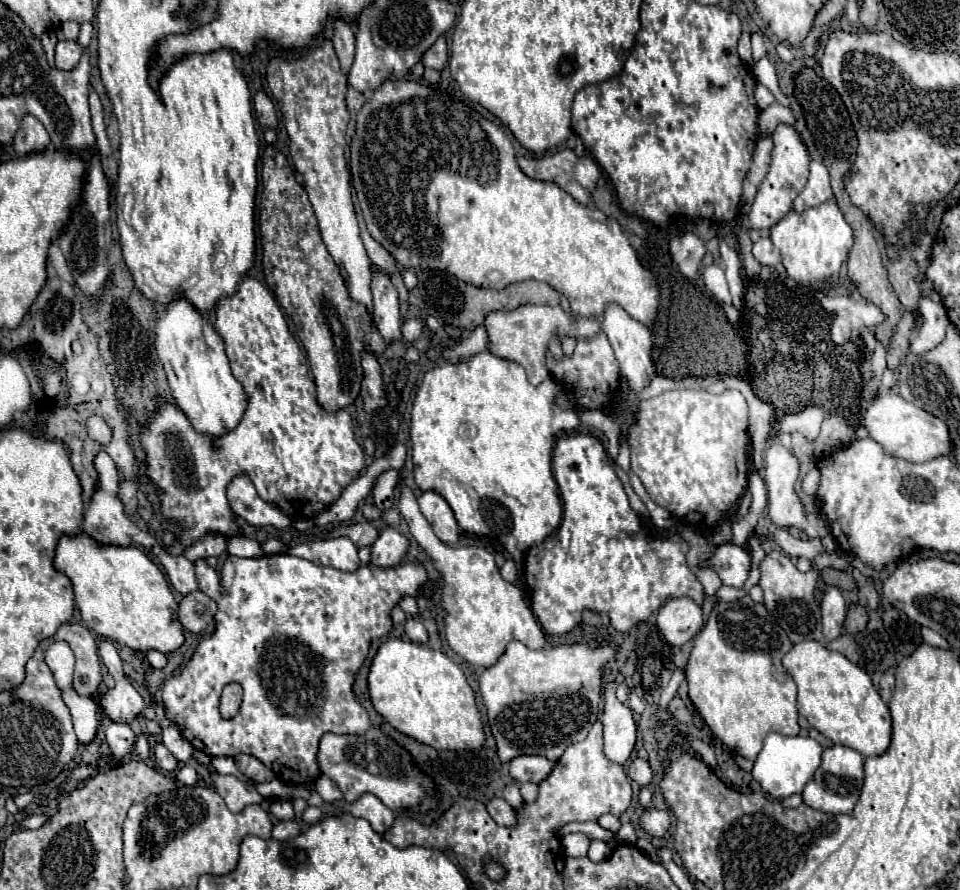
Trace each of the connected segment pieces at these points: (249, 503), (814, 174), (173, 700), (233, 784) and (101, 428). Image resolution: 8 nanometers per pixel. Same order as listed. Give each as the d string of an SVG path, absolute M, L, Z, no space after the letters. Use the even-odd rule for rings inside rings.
M238 476L230 482L228 500L232 510L248 524L264 524L264 508L272 506L264 504L264 500L258 498L252 482L246 476Z
M814 160L814 162L810 162L810 178L808 178L808 184L798 194L798 198L794 200L792 210L802 212L806 208L814 208L814 206L824 204L830 198L832 198L830 172L828 172L828 168L820 160Z
M270 554L270 556L262 556L260 560L240 560L236 556L228 556L226 564L222 566L220 572L220 584L222 584L222 600L218 606L218 612L214 616L216 620L216 630L210 638L202 640L192 656L192 660L186 664L186 668L182 670L182 674L178 678L168 678L162 686L162 704L164 704L164 712L166 718L170 722L174 722L180 730L180 734L196 748L206 752L208 756L238 756L238 754L252 754L256 756L260 762L264 762L268 768L274 770L274 774L278 774L278 778L286 784L310 784L316 782L320 778L320 770L318 770L318 744L320 738L326 732L332 734L364 734L370 728L370 720L368 720L368 712L362 708L362 704L354 698L352 692L352 684L356 674L360 672L368 652L370 652L370 644L374 640L378 640L380 636L386 636L392 630L392 620L390 620L390 610L396 606L396 602L406 596L412 594L416 596L416 590L426 582L426 570L420 564L400 564L394 568L380 568L380 566L360 566L356 572L342 572L330 566L316 566L304 558L292 556L292 554ZM230 682L236 682L244 688L244 700L240 706L238 716L234 716L232 720L224 720L220 718L218 712L218 702L220 702L220 694L222 688Z
M212 774L212 780L216 792L224 798L230 812L242 812L250 804L264 802L264 798L260 796L260 792L252 782L244 782L238 780L236 776L220 776L220 774Z
M90 416L86 420L86 430L88 430L88 436L98 444L108 444L112 440L112 428L100 416Z

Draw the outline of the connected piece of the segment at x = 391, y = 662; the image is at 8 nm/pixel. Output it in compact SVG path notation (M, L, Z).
M398 638L384 642L378 648L376 658L372 660L372 668L368 674L368 690L370 700L376 712L398 732L416 738L436 750L480 750L486 744L482 714L476 704L474 690L470 688L460 666L444 656L440 650L432 650L426 644L418 642L402 642Z

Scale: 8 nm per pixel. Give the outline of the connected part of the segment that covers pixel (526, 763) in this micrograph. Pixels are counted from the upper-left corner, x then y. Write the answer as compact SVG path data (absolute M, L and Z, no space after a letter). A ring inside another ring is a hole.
M516 756L510 762L510 776L518 782L542 782L554 768L554 762L544 756Z

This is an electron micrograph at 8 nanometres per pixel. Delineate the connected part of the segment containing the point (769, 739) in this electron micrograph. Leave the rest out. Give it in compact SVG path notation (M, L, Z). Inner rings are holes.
M768 734L764 740L764 748L754 760L752 776L768 792L772 798L786 798L792 794L800 794L804 786L812 780L814 772L822 764L822 746L812 738L802 736L784 736L784 734Z

